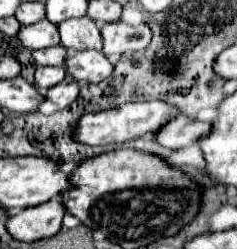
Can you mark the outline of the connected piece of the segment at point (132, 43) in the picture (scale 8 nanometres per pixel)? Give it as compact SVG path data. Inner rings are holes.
M122 20L104 24L100 32L102 32L104 56L138 52L138 50L144 50L152 40L152 32L146 24L130 26L130 24L124 24Z

